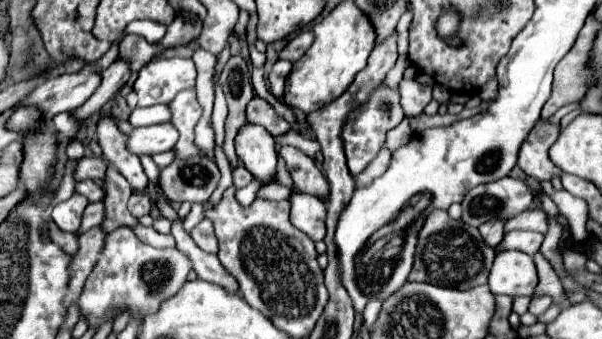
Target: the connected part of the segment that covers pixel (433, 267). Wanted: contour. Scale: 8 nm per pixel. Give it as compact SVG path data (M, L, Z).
M433 210L419 234L419 244L415 252L415 266L409 274L411 282L427 282L433 286L469 290L487 282L495 250L485 244L479 230L465 226L461 220L451 220L445 210Z

